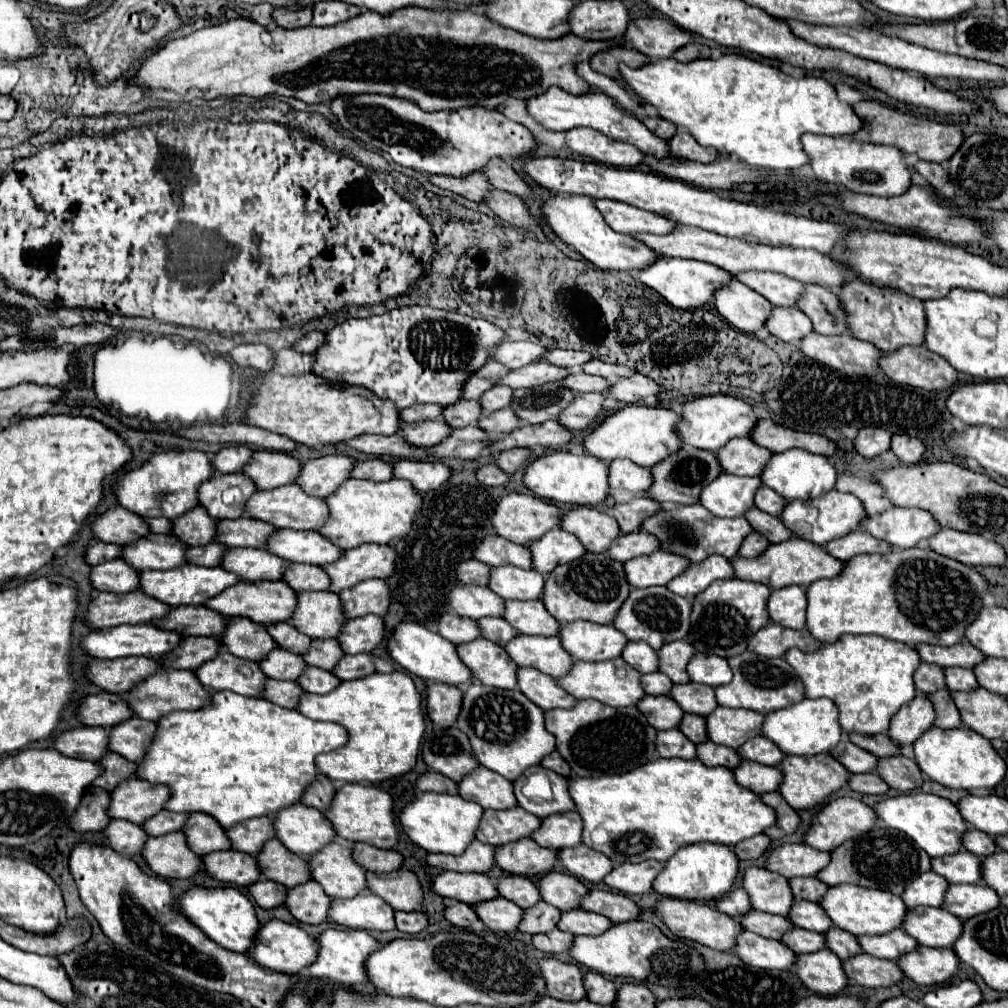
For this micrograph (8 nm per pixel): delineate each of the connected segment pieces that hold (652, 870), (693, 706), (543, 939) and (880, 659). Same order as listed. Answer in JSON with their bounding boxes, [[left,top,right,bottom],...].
[[604,860,664,894],[670,682,718,716],[532,930,574,954],[784,634,920,734]]

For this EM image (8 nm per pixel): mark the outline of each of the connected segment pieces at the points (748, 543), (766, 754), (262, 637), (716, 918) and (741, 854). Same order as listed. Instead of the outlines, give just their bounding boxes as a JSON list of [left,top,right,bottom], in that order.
[[738,532,770,558],[738,736,784,766],[220,618,278,662],[656,898,744,952],[732,834,772,860]]

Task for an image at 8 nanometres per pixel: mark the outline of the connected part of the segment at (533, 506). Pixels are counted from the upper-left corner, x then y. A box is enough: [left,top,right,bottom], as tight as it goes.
[492,492,564,546]

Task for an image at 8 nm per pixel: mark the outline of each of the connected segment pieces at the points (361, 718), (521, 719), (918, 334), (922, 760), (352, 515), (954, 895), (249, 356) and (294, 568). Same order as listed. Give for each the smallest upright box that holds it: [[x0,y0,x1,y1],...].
[[298,672,426,784],[456,682,556,780],[838,280,928,352],[914,726,1006,790],[318,480,422,548],[944,882,1000,918],[230,344,274,372],[284,564,328,592]]

